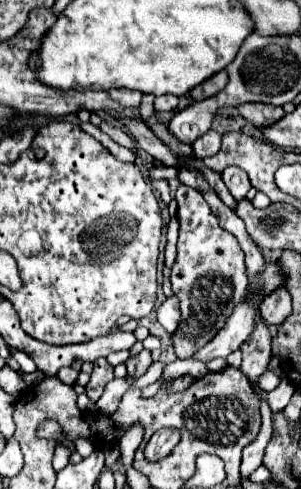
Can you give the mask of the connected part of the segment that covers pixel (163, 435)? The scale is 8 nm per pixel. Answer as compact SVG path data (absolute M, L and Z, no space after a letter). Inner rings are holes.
M163 429L157 431L149 445L147 445L147 459L161 459L163 455L169 455L171 449L179 443L179 431L177 429Z

